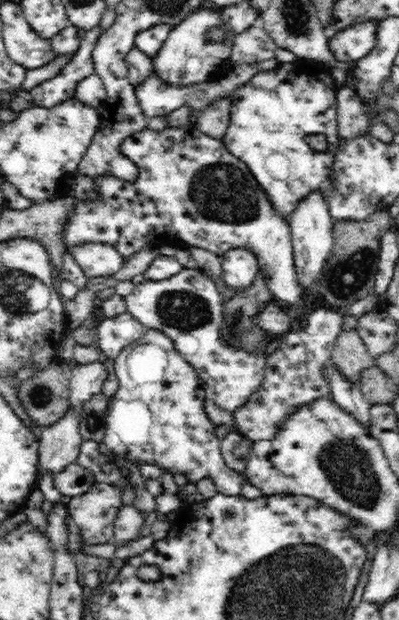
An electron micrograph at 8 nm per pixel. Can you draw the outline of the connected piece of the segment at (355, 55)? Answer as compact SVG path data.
M367 21L366 24L354 24L329 38L330 49L335 58L351 63L366 56L376 44L378 23L380 22Z

